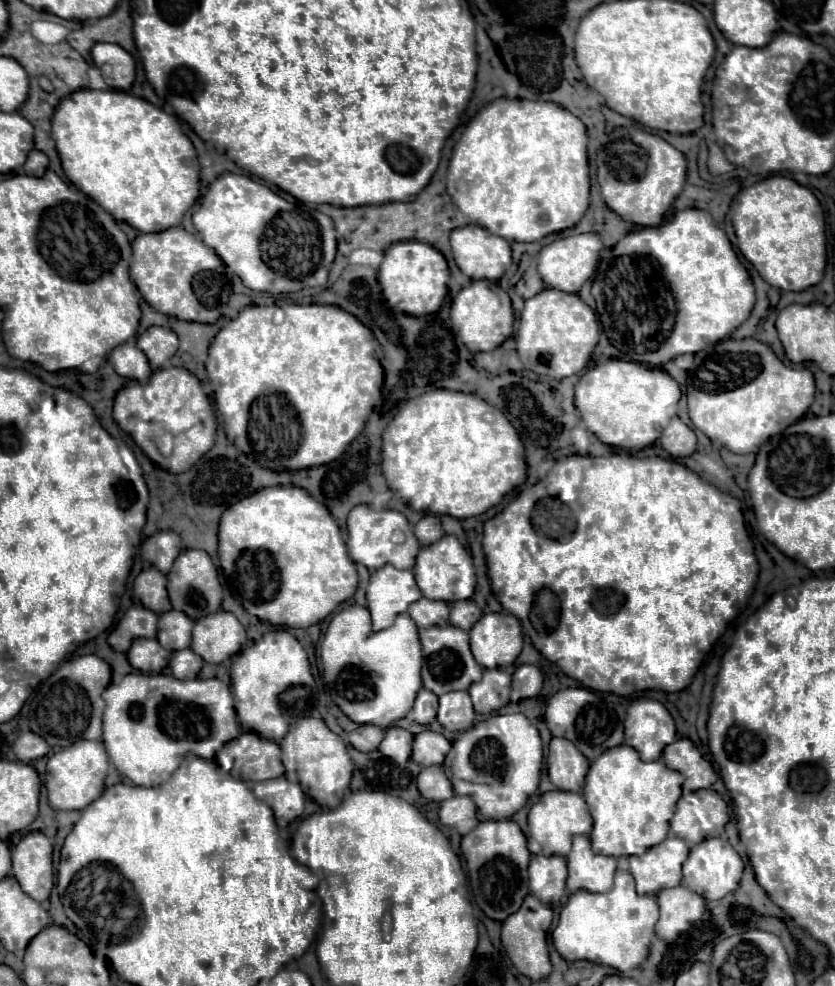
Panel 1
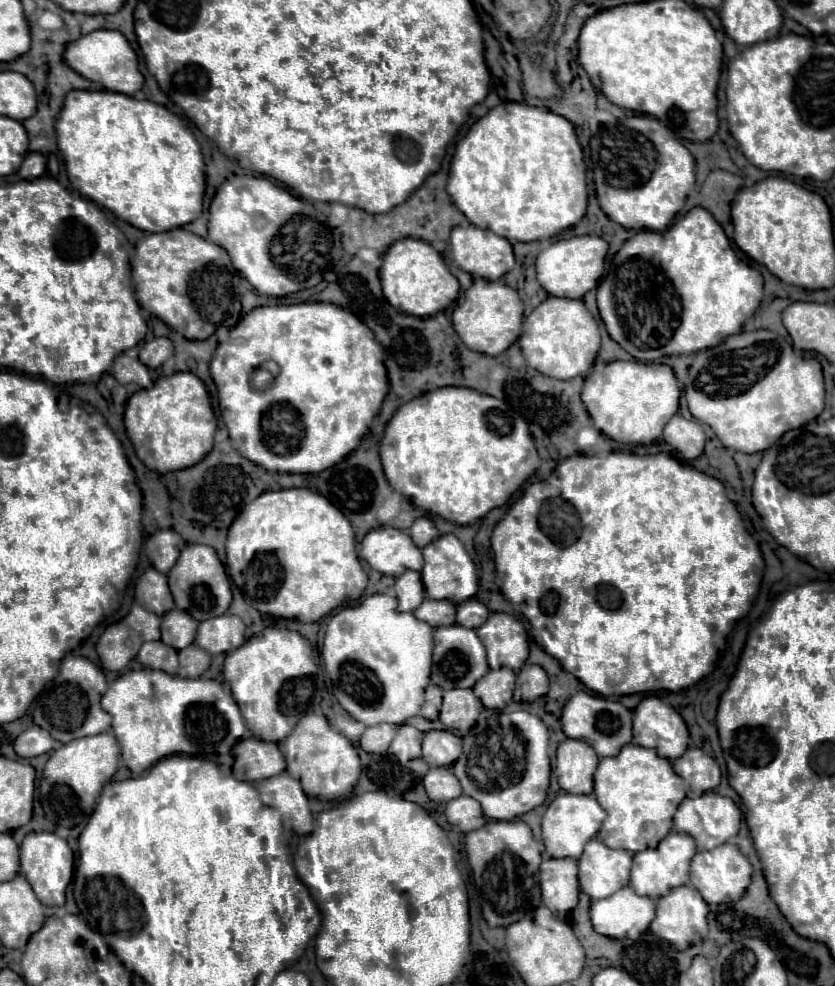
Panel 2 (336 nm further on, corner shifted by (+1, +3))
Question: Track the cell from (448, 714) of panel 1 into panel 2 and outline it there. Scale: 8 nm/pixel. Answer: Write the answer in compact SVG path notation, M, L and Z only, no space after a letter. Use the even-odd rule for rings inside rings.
M453 689L443 691L443 707L439 721L445 725L445 729L455 733L465 733L479 717L481 703L473 695L473 689Z

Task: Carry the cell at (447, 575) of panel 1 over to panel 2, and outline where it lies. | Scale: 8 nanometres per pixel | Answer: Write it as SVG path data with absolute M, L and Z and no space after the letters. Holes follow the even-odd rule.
M441 535L429 547L423 549L425 567L421 571L421 579L429 599L447 599L453 603L461 603L465 599L475 597L477 593L477 573L471 557L467 555L463 543L455 535Z

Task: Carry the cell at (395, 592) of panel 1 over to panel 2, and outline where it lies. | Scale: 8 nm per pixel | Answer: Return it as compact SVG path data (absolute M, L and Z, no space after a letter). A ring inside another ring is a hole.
M405 571L395 579L395 597L399 601L397 611L413 611L425 599L425 589L421 587L419 571Z

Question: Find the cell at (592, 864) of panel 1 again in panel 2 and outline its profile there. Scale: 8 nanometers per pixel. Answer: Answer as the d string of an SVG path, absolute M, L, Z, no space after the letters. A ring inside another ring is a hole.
M597 837L587 841L579 863L579 887L591 899L603 899L629 883L633 855L623 849L609 849Z

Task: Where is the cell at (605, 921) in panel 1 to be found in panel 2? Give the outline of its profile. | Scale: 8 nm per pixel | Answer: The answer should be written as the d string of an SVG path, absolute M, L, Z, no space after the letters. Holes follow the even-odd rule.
M629 885L607 899L591 901L589 915L597 933L611 939L639 939L653 921L655 903L637 895Z

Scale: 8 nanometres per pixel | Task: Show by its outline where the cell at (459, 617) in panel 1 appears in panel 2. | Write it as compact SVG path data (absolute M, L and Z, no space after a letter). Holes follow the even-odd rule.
M467 599L457 605L457 623L463 627L477 629L489 617L489 609L479 599Z

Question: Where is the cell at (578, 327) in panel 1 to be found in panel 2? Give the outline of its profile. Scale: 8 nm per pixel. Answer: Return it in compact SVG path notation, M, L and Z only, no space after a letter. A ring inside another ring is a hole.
M547 297L539 307L535 307L533 313L525 317L523 333L519 337L525 361L553 379L571 379L585 373L595 361L599 343L599 327L583 301L561 297Z

